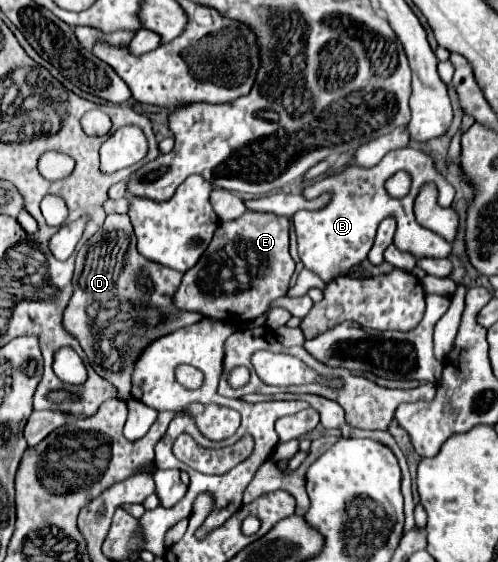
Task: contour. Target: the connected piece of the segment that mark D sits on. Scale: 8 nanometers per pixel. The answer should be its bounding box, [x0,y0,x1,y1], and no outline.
[64,214,204,400]

